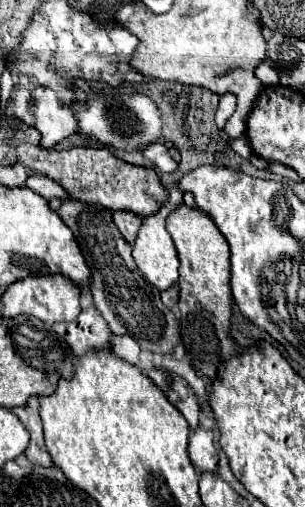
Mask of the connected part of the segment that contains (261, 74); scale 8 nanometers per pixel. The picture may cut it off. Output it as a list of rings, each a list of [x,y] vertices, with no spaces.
[[[263,61],[263,63],[255,69],[255,77],[257,77],[263,85],[277,85],[277,83],[279,83],[277,73],[271,69],[271,65],[269,65],[267,61]]]

